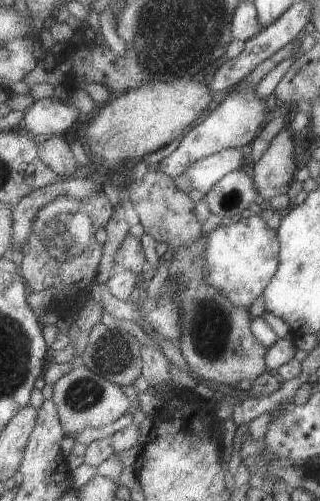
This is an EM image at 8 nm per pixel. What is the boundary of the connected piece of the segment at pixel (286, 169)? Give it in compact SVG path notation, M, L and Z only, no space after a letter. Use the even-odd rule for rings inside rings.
M283 127L253 165L252 179L263 199L286 193L300 165L294 163L293 132Z

